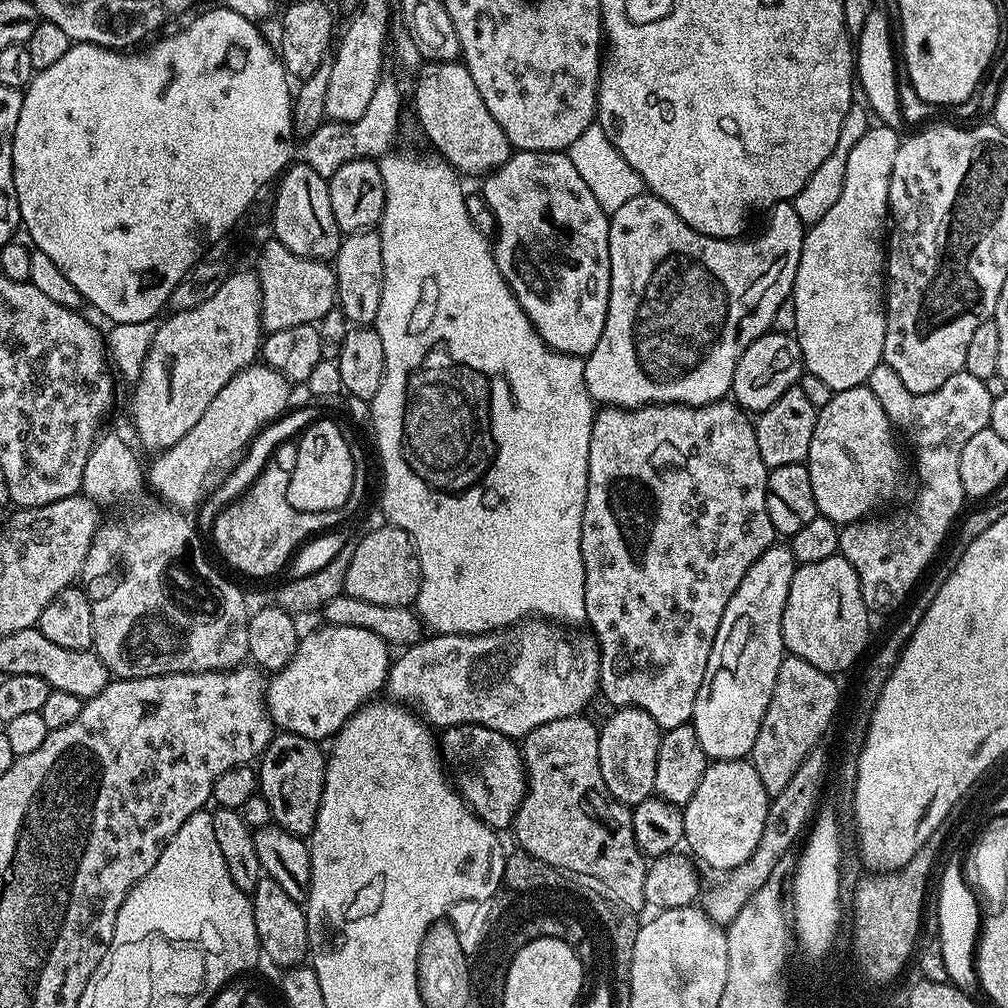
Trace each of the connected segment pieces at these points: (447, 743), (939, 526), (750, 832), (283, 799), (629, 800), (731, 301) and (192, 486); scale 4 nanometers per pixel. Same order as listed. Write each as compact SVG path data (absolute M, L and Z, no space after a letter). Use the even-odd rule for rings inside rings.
M455 724L452 728L443 729L442 756L450 765L450 776L455 787L464 797L464 802L471 808L472 813L483 824L489 824L494 830L501 830L500 828L511 829L512 820L522 802L526 787L521 745L513 737L498 734L498 730L490 730L481 724Z
M883 362L874 366L874 370L870 370L866 387L876 395L878 402L882 402L882 410L886 410L893 429L903 439L904 436L908 439L908 444L916 455L916 476L921 484L920 493L909 508L904 508L901 512L892 512L889 516L876 514L840 528L839 555L844 556L846 562L850 562L850 566L854 566L858 582L862 586L862 598L869 613L876 614L892 612L900 603L903 605L909 599L910 593L917 587L916 579L929 571L928 563L935 558L940 543L948 536L948 531L953 531L952 519L957 515L956 520L965 511L966 497L962 490L962 474L958 474L958 462L966 442L970 442L970 438L974 438L978 430L988 427L993 396L990 390L986 390L983 380L974 378L974 374L966 371L946 378L946 382L942 382L942 386L938 386L938 390L930 394L914 394L906 390L906 386L902 386L902 378L898 378L898 374L894 374L894 370L890 370L890 366Z
M751 759L711 761L702 774L702 782L698 782L698 790L694 790L694 798L682 808L683 843L686 848L688 844L687 851L697 861L700 859L702 863L717 868L720 874L742 866L742 862L758 850L762 830L766 827L769 799L766 786L762 786L762 778L758 778L758 770L754 770Z
M280 732L273 735L268 743L268 749L258 760L258 792L259 795L270 802L270 814L273 821L280 828L285 828L290 834L311 837L314 830L314 822L318 818L318 806L322 802L322 786L324 785L324 765L326 752L317 741L310 738L302 738L293 732Z
M618 708L611 714L613 716L605 724L599 725L598 766L602 766L602 782L606 782L606 790L610 790L610 794L615 800L629 806L635 806L638 802L653 796L656 791L654 766L658 762L658 746L660 745L662 729L656 725L654 718L650 718L650 714L646 714L646 710Z
M651 194L630 198L630 202L625 202L621 208L610 214L608 221L610 226L610 294L608 295L606 326L602 326L602 338L598 338L598 346L594 346L594 350L584 360L586 390L592 395L597 405L613 408L643 408L645 404L685 404L691 408L697 408L703 404L713 404L716 400L725 399L731 393L734 370L738 370L738 358L742 358L744 351L759 336L771 329L778 306L782 306L782 302L792 295L794 278L798 274L798 262L802 258L806 226L798 218L795 203L791 200L778 202L770 209L767 216L768 225L757 236L750 237L749 235L740 248L739 239L719 240L710 238L706 234L698 234L698 230L686 226L686 222L682 222L682 218L678 218L678 214L674 214L674 210L666 206L666 202L662 202Z
M257 362L242 369L210 401L202 418L174 446L159 453L146 468L146 484L161 496L167 507L177 510L195 510L234 470L254 437L273 420L289 411L290 382L268 364ZM189 508L189 509L188 509Z

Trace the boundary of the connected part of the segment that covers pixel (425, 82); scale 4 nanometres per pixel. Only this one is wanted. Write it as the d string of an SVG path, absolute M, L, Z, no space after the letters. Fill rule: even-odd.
M455 60L428 62L420 70L416 80L416 116L425 138L441 152L437 153L444 163L452 165L457 173L477 178L502 167L514 149L506 134L502 134L502 126L494 122L494 114L486 110L470 70Z

